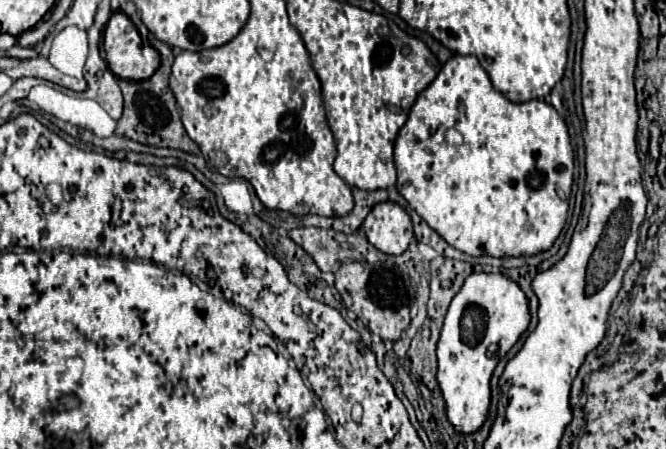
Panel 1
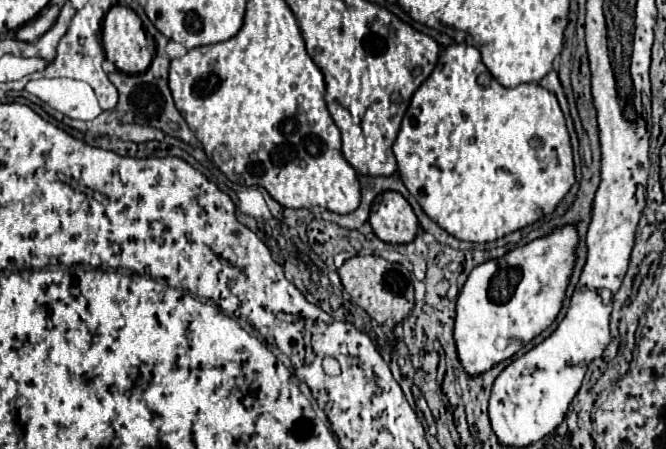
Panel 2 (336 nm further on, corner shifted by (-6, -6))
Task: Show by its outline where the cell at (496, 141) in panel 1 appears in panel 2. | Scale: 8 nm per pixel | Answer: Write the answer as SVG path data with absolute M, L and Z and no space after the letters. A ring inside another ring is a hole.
M450 44L444 48L444 52L438 58L438 64L434 66L434 72L426 78L426 82L422 82L422 86L414 92L412 100L410 100L410 108L406 110L406 116L402 118L402 126L398 132L398 138L394 142L394 156L398 162L398 172L402 182L406 184L406 188L410 190L410 194L418 200L418 204L422 206L422 210L434 220L438 222L446 232L450 232L452 236L456 236L458 240L468 240L468 242L492 242L498 240L514 230L520 230L536 220L540 220L544 214L550 214L558 202L568 194L568 190L574 184L574 162L572 162L572 148L570 148L570 136L566 130L566 120L564 114L558 106L558 100L552 92L548 92L546 88L530 82L530 84L520 84L516 88L506 88L502 84L498 84L494 78L490 78L490 84L482 84L480 76L488 74L486 66L482 64L480 52L470 46L470 44Z

